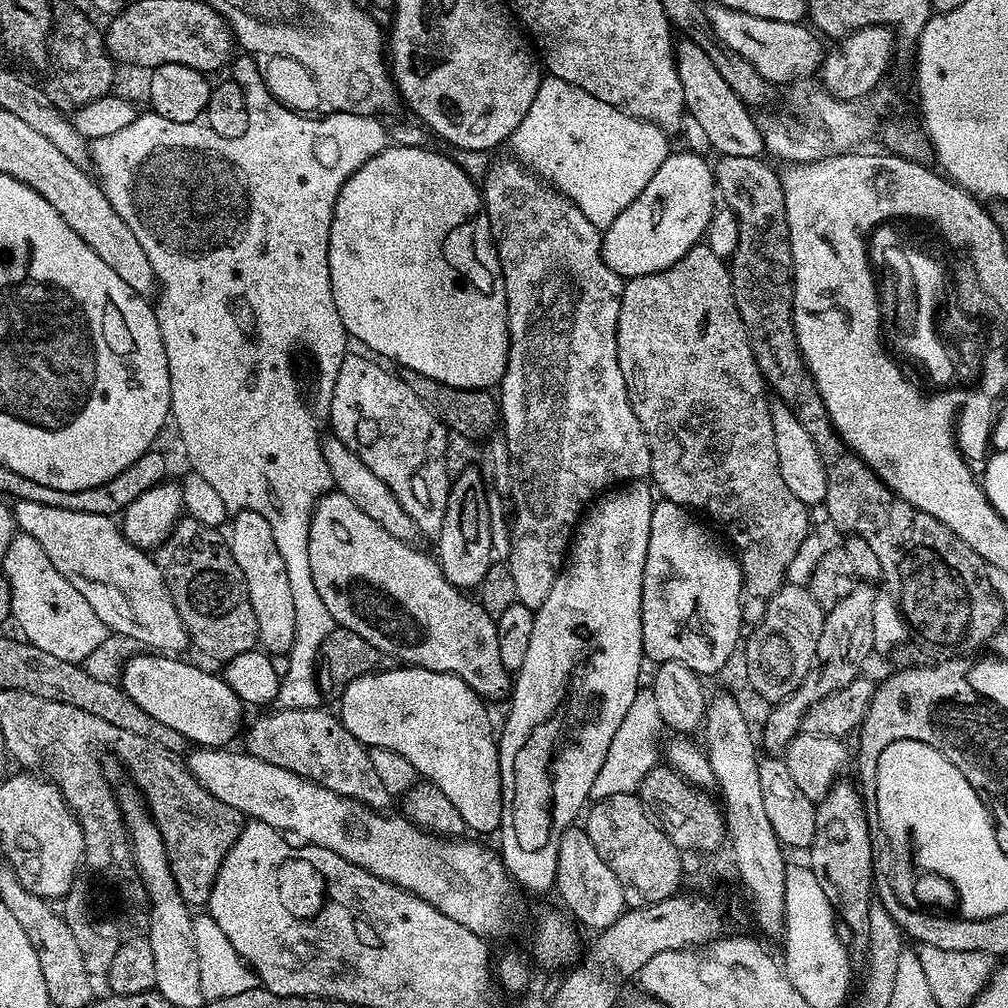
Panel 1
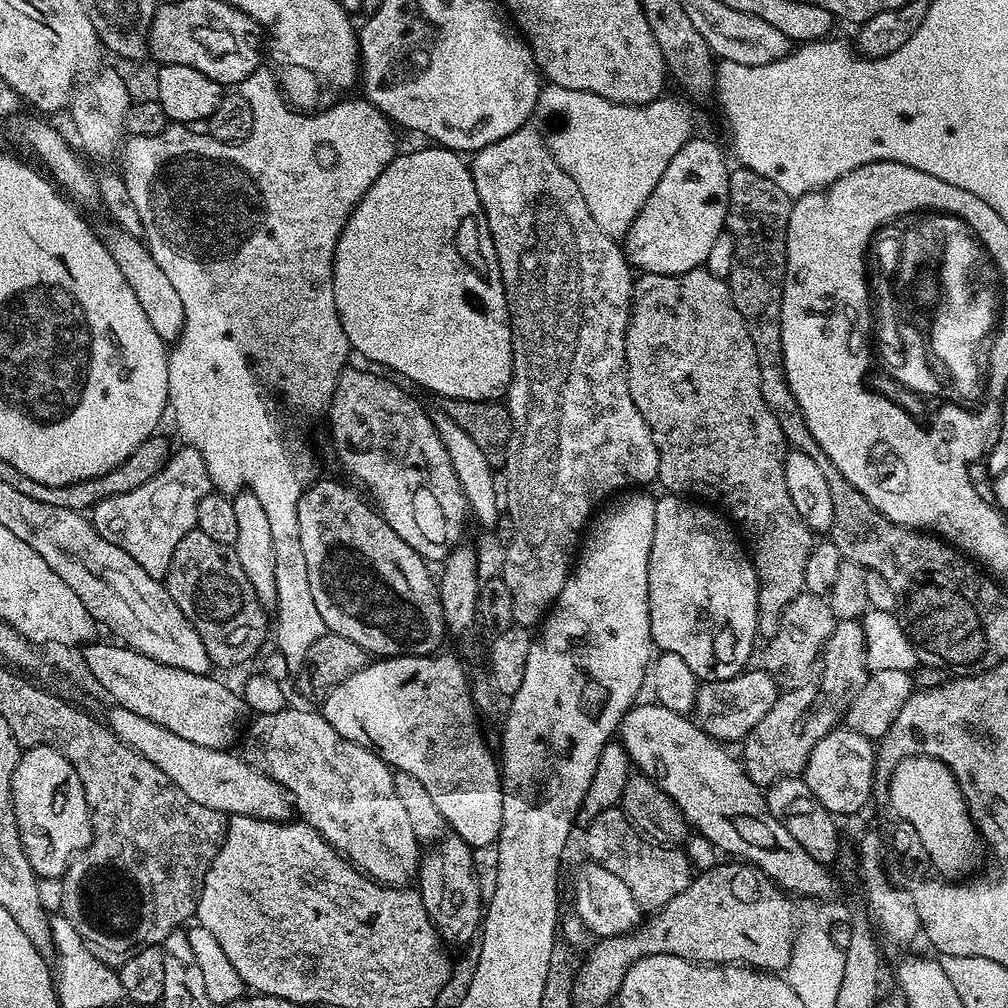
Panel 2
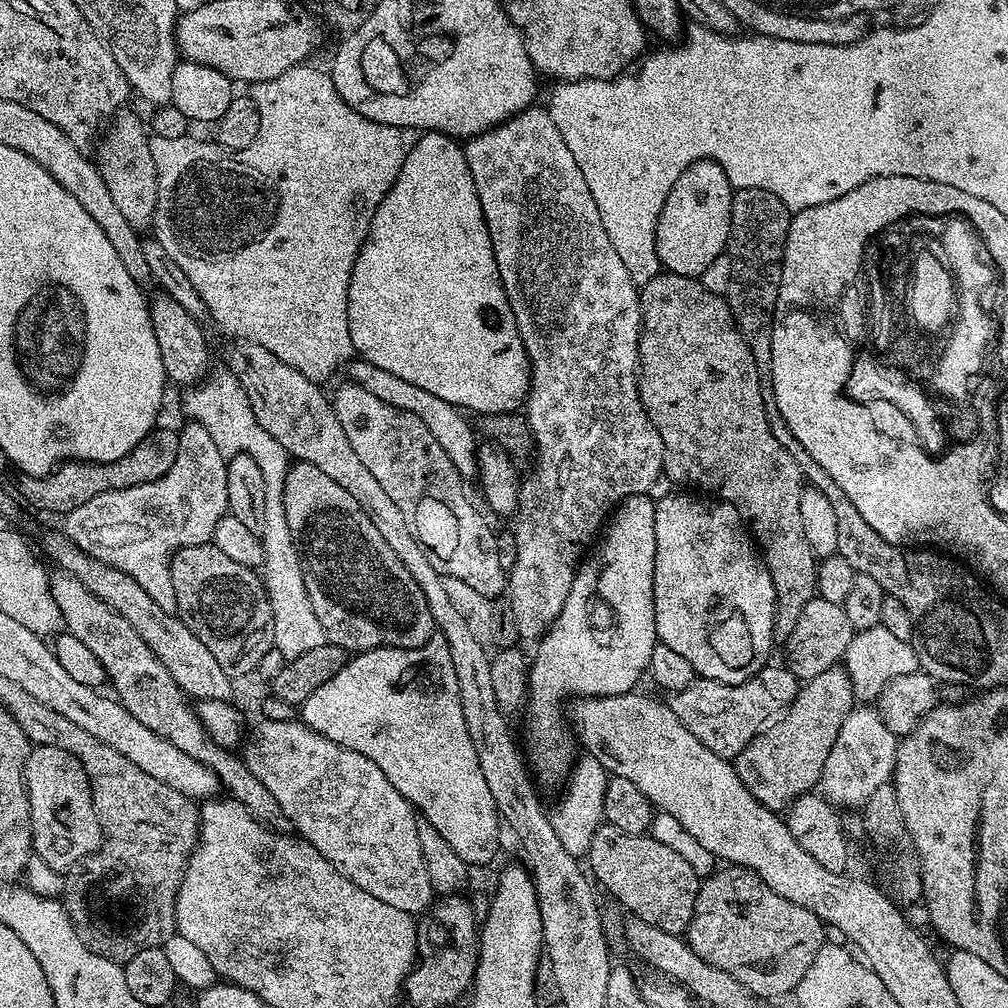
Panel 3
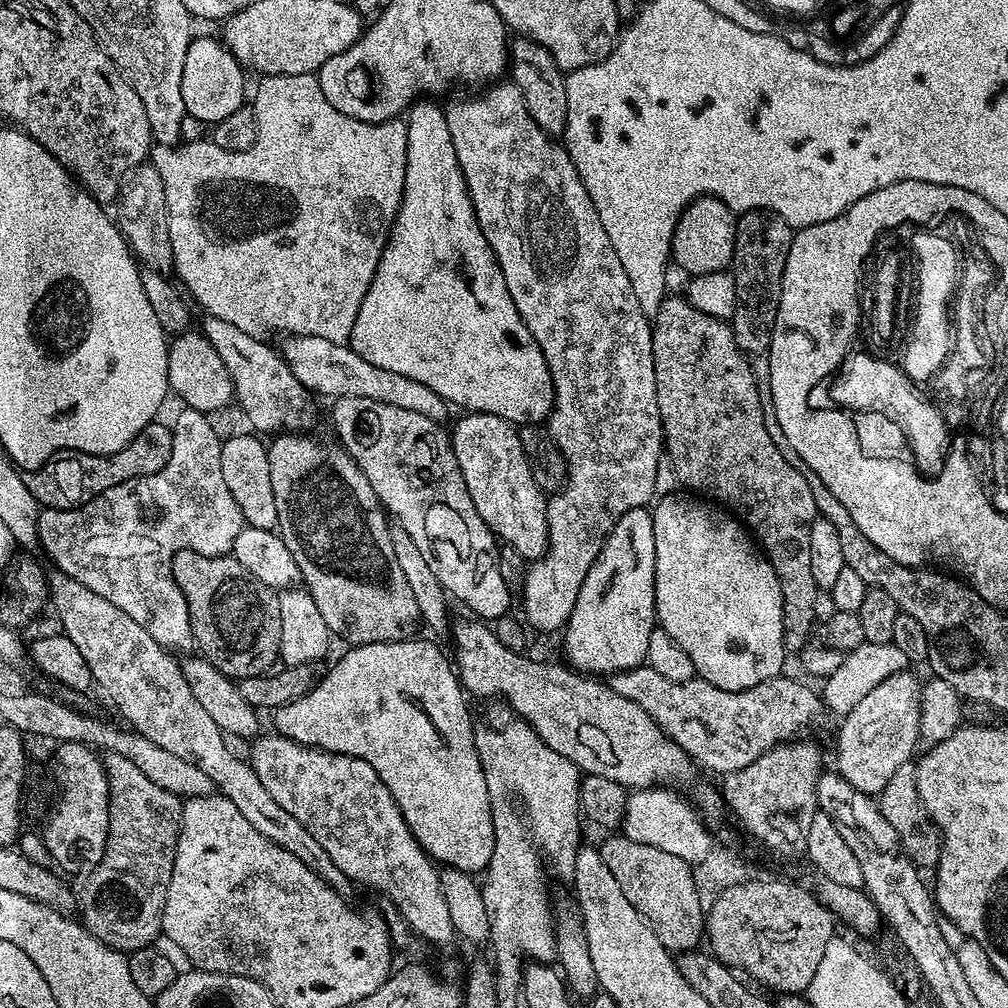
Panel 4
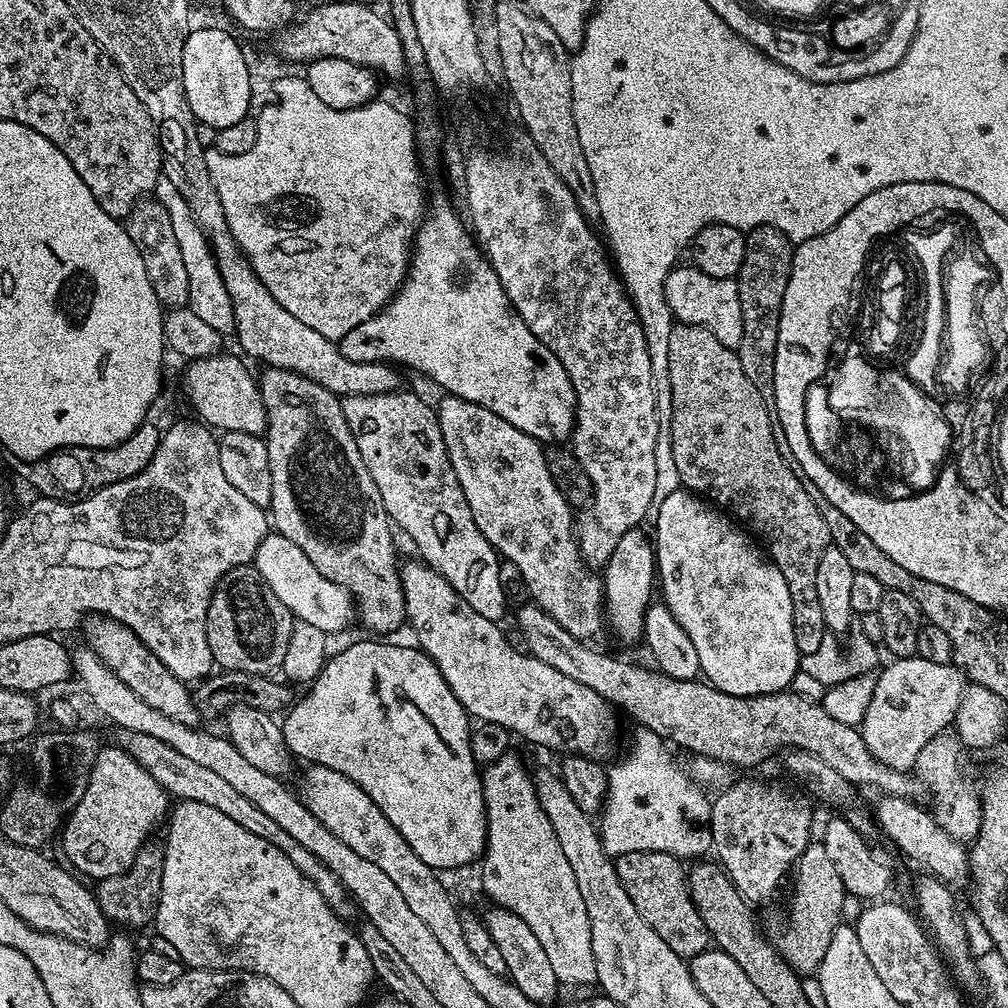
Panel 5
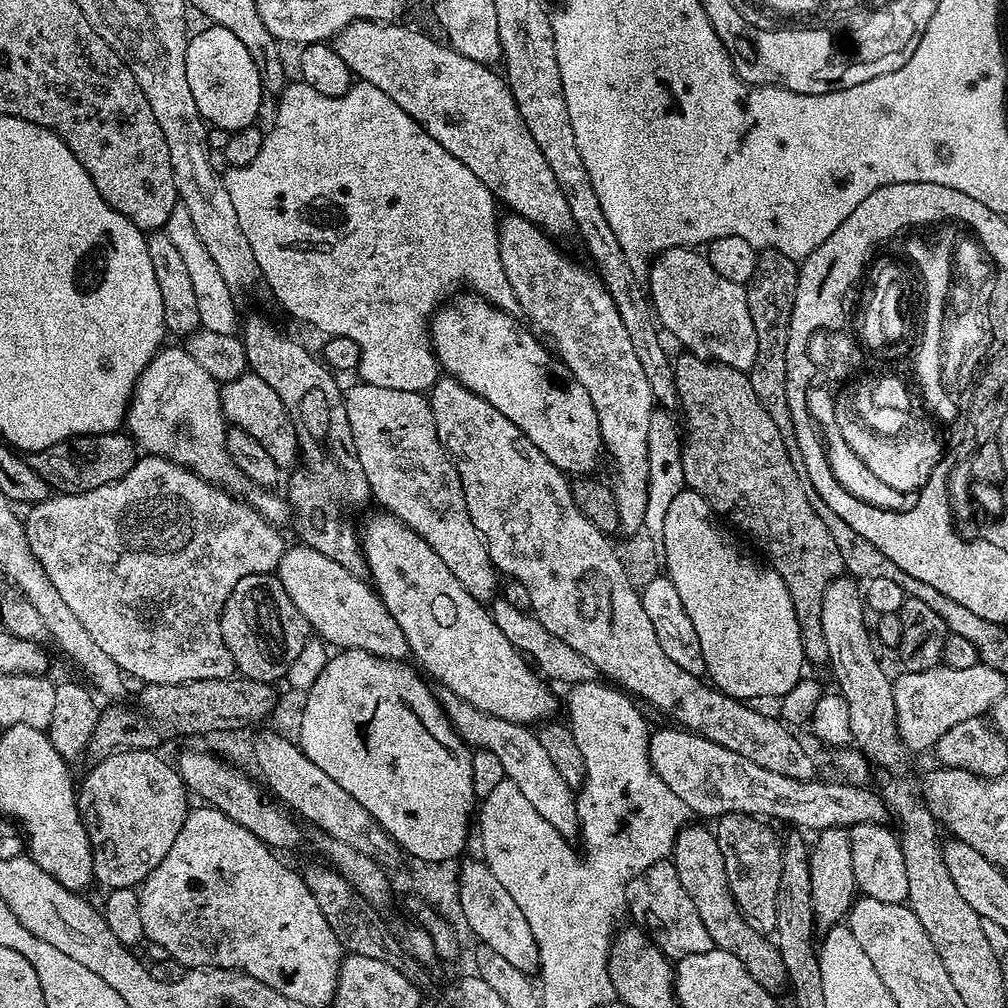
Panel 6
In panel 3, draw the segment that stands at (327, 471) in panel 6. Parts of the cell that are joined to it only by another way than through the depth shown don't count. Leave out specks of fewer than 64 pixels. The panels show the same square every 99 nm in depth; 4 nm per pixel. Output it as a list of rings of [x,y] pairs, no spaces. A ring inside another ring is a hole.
[[[296,460],[286,474],[284,505],[286,506],[286,523],[290,525],[290,530],[298,541],[300,549],[306,594],[310,594],[310,606],[314,606],[314,614],[318,618],[318,622],[322,622],[322,630],[327,643],[337,644],[339,648],[344,649],[345,653],[355,654],[369,652],[375,648],[423,648],[431,641],[428,639],[434,636],[436,623],[432,620],[430,606],[426,606],[426,594],[422,594],[422,590],[418,590],[418,582],[414,582],[414,578],[410,578],[410,570],[406,570],[406,566],[402,566],[398,554],[394,554],[394,550],[390,550],[390,546],[386,546],[382,534],[378,534],[374,522],[370,522],[370,514],[366,514],[366,510],[362,510],[362,506],[358,506],[358,498],[352,497],[344,487],[338,486],[338,482],[334,482],[334,478],[322,474],[322,470],[318,470],[318,466],[310,466],[306,462]]]

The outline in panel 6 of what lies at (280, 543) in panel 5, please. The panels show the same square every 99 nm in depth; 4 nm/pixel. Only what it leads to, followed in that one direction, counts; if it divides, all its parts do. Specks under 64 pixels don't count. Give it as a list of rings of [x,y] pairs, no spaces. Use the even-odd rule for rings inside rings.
[[[303,542],[297,545],[297,548],[285,547],[275,575],[279,576],[286,594],[290,594],[290,602],[302,610],[309,629],[336,650],[366,650],[366,654],[387,660],[407,661],[410,653],[406,634],[402,634],[398,622],[390,618],[390,610],[386,610],[379,594],[365,581],[364,585],[357,573],[346,570],[346,566],[338,566],[334,558],[318,554],[318,550]]]

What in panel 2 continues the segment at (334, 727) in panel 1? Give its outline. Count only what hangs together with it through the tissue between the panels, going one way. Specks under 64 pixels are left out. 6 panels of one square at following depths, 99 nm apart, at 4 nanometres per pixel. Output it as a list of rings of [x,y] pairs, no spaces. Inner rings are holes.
[[[288,706],[274,714],[258,714],[254,719],[256,720],[253,723],[251,721],[243,733],[240,742],[241,757],[252,768],[274,778],[289,792],[299,819],[373,880],[392,887],[403,887],[411,883],[419,873],[422,848],[411,829],[410,817],[395,793],[393,769],[378,758],[376,752],[358,746],[338,734],[319,711]]]

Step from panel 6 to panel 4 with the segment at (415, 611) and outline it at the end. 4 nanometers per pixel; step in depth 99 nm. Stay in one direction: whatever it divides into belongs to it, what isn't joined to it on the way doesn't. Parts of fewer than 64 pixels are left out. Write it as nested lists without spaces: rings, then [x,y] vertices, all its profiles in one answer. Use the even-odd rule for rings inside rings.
[[[471,619],[460,620],[451,625],[450,636],[453,636],[456,642],[456,660],[454,656],[454,668],[460,677],[460,683],[465,693],[476,696],[504,696],[504,700],[513,708],[515,715],[519,719],[532,725],[533,730],[538,734],[538,738],[542,738],[542,742],[546,742],[546,746],[550,746],[550,750],[557,757],[560,756],[562,761],[576,765],[581,773],[589,776],[601,776],[602,778],[610,778],[610,782],[618,782],[626,790],[639,790],[641,788],[654,788],[657,786],[680,786],[676,784],[684,784],[692,776],[692,768],[694,769],[694,761],[691,756],[686,755],[682,749],[677,746],[674,741],[666,735],[661,728],[654,722],[654,718],[650,718],[650,714],[646,714],[646,710],[642,710],[642,706],[637,706],[635,702],[630,702],[630,698],[622,698],[622,694],[614,694],[614,690],[609,688],[607,683],[601,682],[599,679],[593,678],[591,675],[573,670],[571,667],[560,664],[547,664],[544,660],[531,660],[528,654],[518,654],[513,650],[508,650],[496,637],[495,631],[487,623],[473,622]]]

